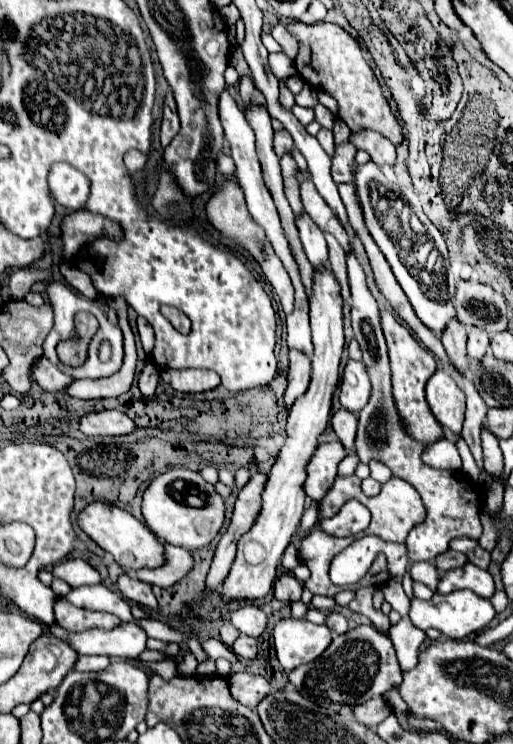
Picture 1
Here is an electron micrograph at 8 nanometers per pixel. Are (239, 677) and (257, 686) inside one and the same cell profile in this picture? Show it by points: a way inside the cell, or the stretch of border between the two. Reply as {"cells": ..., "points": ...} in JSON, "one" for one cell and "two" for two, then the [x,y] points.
{"cells":"one","points":[[246,687]]}

